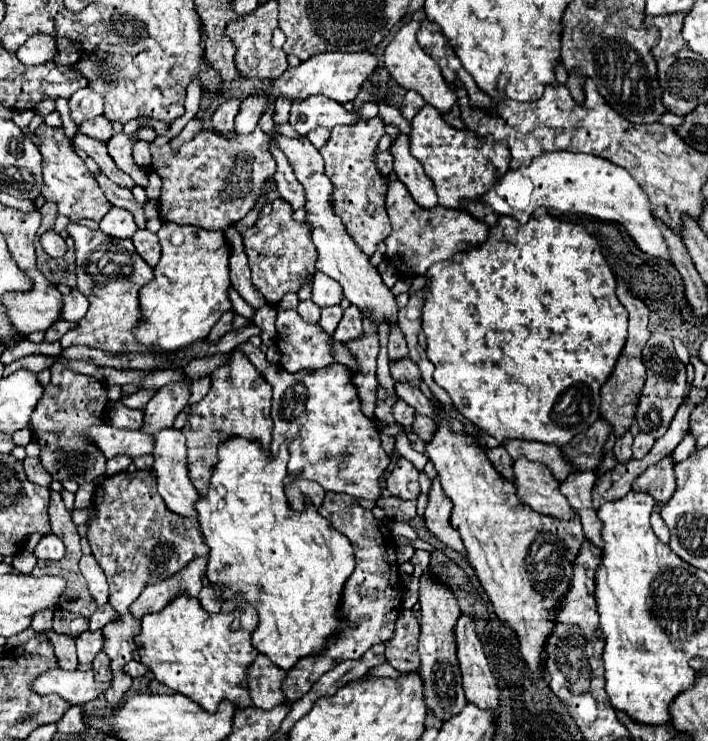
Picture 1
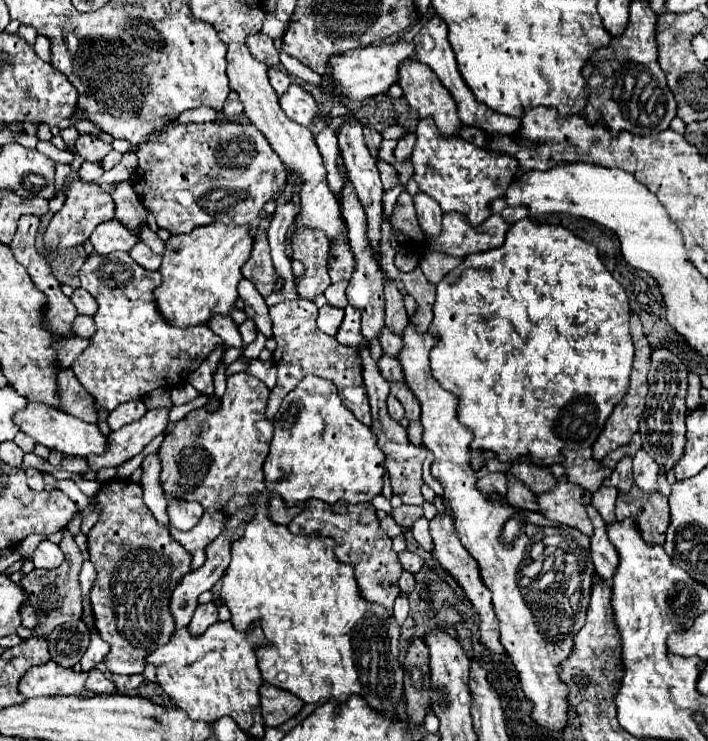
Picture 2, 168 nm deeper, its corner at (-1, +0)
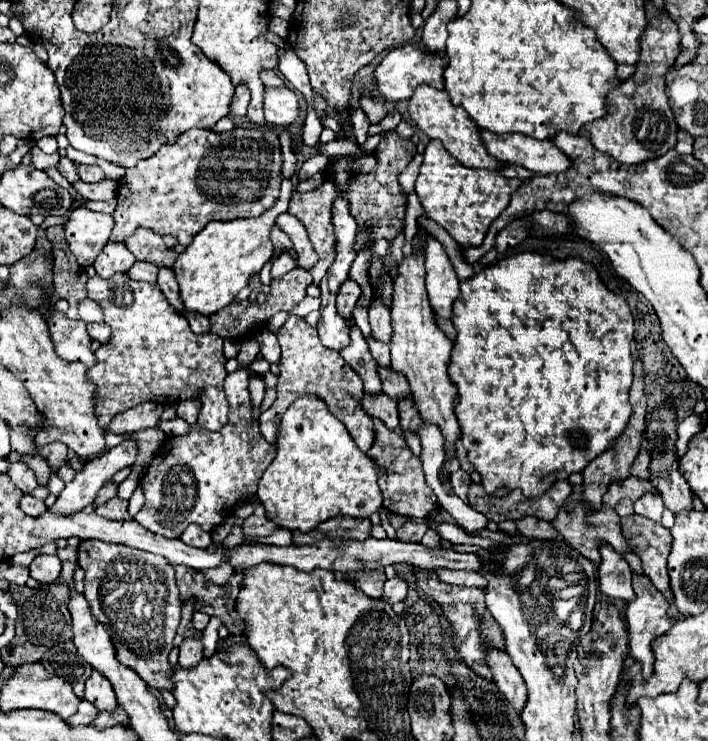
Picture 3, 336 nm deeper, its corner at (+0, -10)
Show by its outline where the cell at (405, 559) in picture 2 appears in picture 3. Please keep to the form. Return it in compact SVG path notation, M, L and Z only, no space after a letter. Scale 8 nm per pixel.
M393 577L393 579L389 579L389 581L385 583L385 597L383 597L383 599L385 599L387 603L403 601L405 595L407 595L407 589L409 589L409 585L407 585L405 579Z

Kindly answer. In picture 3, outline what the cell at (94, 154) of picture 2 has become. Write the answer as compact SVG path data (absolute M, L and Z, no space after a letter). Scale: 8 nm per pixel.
M79 165L79 177L87 183L95 183L95 181L103 181L105 173L99 165Z

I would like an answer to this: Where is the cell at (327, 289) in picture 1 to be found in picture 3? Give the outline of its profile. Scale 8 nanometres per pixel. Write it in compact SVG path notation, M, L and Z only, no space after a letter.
M347 279L341 289L339 289L339 295L337 295L337 313L345 319L351 317L357 301L361 297L361 287L359 283L355 283L353 279Z

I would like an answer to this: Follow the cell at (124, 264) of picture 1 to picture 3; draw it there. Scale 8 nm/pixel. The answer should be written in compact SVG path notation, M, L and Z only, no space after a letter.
M117 273L111 279L101 279L99 275L91 277L87 281L87 297L101 305L105 323L113 331L109 341L95 351L97 363L93 365L93 369L87 369L87 379L95 385L97 421L103 429L107 429L107 425L117 413L123 413L125 409L131 409L139 403L153 401L169 405L171 401L179 403L183 399L191 399L193 395L199 395L203 401L203 419L197 421L199 427L219 431L227 423L229 403L223 393L223 381L227 373L223 339L219 335L193 335L193 331L189 331L189 323L185 323L185 317L179 315L173 307L169 307L169 303L165 303L165 295L161 295L161 289L155 283L133 281L127 273Z

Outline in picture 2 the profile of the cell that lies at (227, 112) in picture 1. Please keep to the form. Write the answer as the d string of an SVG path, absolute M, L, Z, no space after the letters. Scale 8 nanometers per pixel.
M230 91L228 99L226 99L226 103L224 103L224 115L226 115L228 119L234 119L234 117L242 115L242 103L240 103L236 91Z

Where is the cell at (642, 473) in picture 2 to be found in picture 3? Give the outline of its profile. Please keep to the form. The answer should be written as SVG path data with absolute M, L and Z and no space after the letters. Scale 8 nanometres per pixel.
M647 491L645 495L641 495L635 501L635 513L643 515L643 517L649 517L653 521L661 521L661 513L663 513L661 497L657 493L653 493L653 491Z

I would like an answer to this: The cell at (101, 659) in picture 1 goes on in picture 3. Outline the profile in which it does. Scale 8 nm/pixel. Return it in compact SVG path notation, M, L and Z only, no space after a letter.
M83 699L81 703L79 703L79 711L69 719L69 723L73 723L73 725L81 725L81 723L93 723L95 719L97 719L97 709L93 707L93 703L89 703L87 699Z

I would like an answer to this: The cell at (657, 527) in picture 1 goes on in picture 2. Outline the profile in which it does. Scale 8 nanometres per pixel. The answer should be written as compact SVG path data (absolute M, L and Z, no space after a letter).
M636 485L630 489L630 493L620 493L616 499L616 519L624 521L632 517L642 539L648 545L662 545L666 529L670 525L670 509L668 499L660 493L642 493Z

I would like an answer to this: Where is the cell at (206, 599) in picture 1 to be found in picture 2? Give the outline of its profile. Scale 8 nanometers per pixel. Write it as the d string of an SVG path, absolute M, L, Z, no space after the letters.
M214 603L198 605L196 613L188 625L188 631L192 637L200 637L216 621L218 621L218 605L214 605Z

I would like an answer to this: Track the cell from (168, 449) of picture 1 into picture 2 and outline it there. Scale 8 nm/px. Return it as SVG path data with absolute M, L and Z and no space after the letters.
M174 501L174 505L168 505L170 523L180 531L190 531L198 521L202 519L202 505L198 503L186 503L186 501Z

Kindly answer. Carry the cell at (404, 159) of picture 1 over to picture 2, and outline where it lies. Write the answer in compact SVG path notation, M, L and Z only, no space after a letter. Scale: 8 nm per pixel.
M418 193L414 197L414 207L416 207L416 215L418 215L418 223L420 223L422 231L428 237L436 239L442 231L442 209L440 209L440 205L432 197Z

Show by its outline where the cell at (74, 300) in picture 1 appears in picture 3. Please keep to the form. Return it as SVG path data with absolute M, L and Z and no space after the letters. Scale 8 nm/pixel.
M81 299L81 303L79 303L79 317L85 323L101 323L103 321L103 311L101 311L101 307L95 301Z

